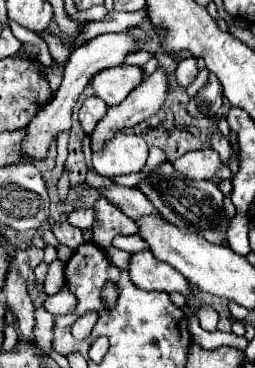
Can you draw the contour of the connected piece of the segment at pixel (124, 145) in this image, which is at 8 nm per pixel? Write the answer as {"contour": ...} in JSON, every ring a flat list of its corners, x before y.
{"contour":[[117,133,101,153,93,153,93,167,103,177,129,175,145,165,149,147,137,135]]}

